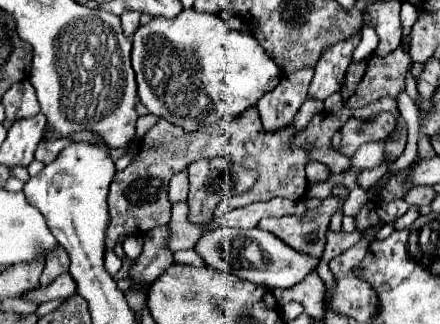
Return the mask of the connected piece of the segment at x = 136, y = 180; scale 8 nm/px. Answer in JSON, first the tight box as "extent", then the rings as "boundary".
{"extent":[105,107,352,249],"boundary":[[[248,107],[238,117],[226,117],[212,125],[200,125],[194,133],[184,131],[164,119],[160,119],[144,137],[140,145],[138,159],[130,163],[124,171],[114,175],[108,193],[108,211],[110,211],[110,225],[106,230],[105,245],[108,249],[114,247],[116,239],[144,231],[150,231],[158,225],[166,225],[170,221],[172,203],[168,199],[168,181],[174,173],[180,173],[190,163],[202,157],[228,157],[232,163],[240,163],[246,169],[254,169],[258,173],[258,181],[248,189],[244,195],[236,195],[234,205],[228,201],[230,209],[246,207],[254,201],[268,201],[272,197],[286,197],[286,199],[302,199],[306,195],[306,173],[304,165],[308,159],[320,159],[330,169],[331,174],[340,174],[352,167],[351,158],[332,149],[331,138],[338,127],[344,125],[352,111],[344,109],[340,115],[332,115],[328,111],[316,113],[306,129],[298,133],[294,125],[286,125],[274,133],[266,131],[260,113],[256,107]]]}

